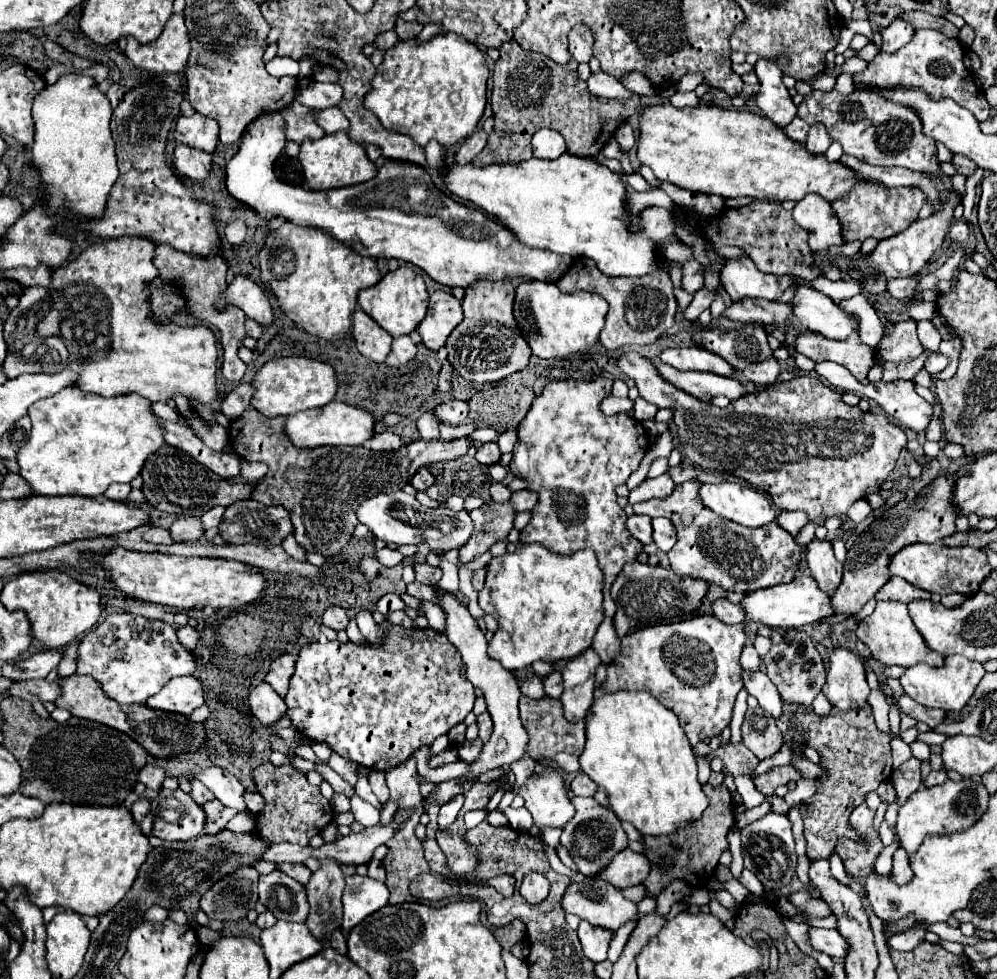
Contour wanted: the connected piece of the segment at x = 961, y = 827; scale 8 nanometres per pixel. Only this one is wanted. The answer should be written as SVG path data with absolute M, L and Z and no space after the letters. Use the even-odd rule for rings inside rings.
M961 779L961 781L945 781L943 785L937 787L921 787L915 791L899 809L897 825L895 825L895 835L899 837L899 845L913 855L919 845L923 843L923 837L927 835L947 835L947 833L959 833L967 831L971 825L975 825L981 817L981 807L973 809L971 801L971 787L977 787L971 779Z

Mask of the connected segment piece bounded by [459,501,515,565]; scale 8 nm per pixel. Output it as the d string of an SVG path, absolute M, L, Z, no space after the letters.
M485 503L479 509L473 509L471 519L475 521L475 535L465 543L463 549L459 549L459 563L467 565L475 557L489 551L493 543L499 539L505 539L509 531L513 529L513 517L515 511L509 503Z

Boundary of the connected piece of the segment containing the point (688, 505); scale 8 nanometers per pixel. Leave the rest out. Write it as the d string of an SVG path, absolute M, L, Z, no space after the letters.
M685 481L665 499L649 499L633 505L635 513L649 517L667 517L677 529L677 543L667 553L671 569L677 575L699 577L727 591L751 593L755 589L789 583L801 563L801 547L777 523L767 527L741 527L735 521L715 515L699 499L699 481Z

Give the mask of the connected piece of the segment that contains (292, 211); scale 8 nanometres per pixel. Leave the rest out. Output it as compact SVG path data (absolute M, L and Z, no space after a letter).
M267 113L255 119L243 133L237 155L227 163L227 191L231 197L255 209L261 217L271 219L275 215L283 215L285 219L297 225L311 225L331 233L335 239L351 245L355 251L367 257L385 257L385 259L403 259L411 261L419 269L423 269L431 279L449 287L469 287L479 279L535 279L535 281L559 281L561 275L573 263L573 257L557 255L547 249L533 249L525 243L519 243L511 231L507 231L499 221L489 217L485 211L477 207L469 207L453 201L447 193L439 191L431 175L425 167L407 161L387 159L377 175L365 183L349 185L343 189L329 191L313 191L307 187L293 187L277 179L274 173L274 163L285 147L285 129L281 113Z

